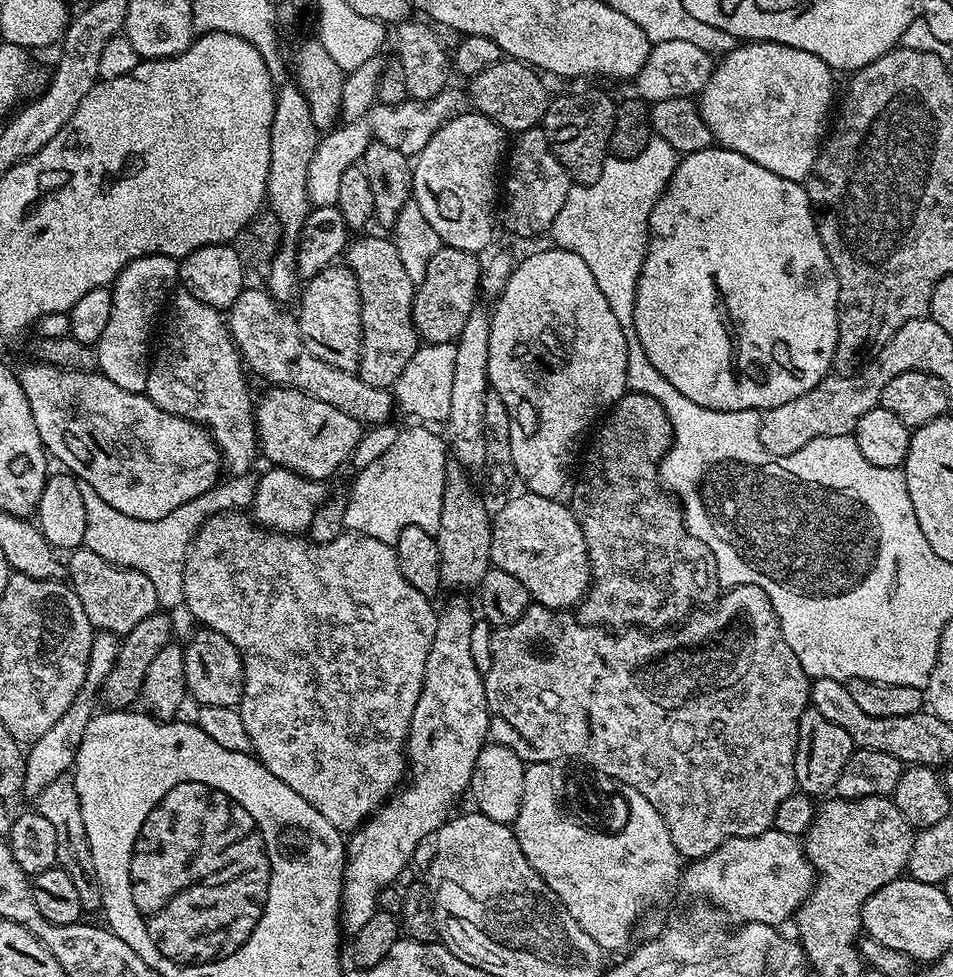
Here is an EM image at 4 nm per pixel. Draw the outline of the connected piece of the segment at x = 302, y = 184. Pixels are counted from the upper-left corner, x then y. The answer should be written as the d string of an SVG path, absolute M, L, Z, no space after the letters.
M285 82L275 89L275 94L276 109L270 128L270 174L266 204L271 215L275 216L280 224L283 243L267 261L269 264L266 291L279 304L288 306L302 291L302 281L296 269L296 241L300 238L300 231L310 211L306 178L310 174L310 162L314 159L314 150L320 144L322 133L318 126L314 126L310 106L297 84Z

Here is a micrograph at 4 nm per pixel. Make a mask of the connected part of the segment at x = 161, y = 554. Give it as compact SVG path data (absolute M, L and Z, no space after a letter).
M252 474L224 478L206 494L178 506L178 510L170 510L166 518L139 520L122 514L122 510L114 510L110 502L102 502L94 486L79 483L78 491L86 512L83 547L94 550L94 554L106 558L106 562L116 564L119 568L133 568L146 574L154 586L157 605L164 610L179 609L184 603L184 563L196 532L214 512L234 512L252 506L256 484L257 477Z

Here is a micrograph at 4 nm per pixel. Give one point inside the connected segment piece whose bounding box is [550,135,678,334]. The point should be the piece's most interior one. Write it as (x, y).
(606, 223)

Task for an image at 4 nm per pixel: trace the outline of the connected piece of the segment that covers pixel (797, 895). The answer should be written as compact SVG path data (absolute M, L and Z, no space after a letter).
M777 828L754 838L730 838L718 846L709 856L702 860L693 860L683 869L682 888L694 898L703 898L709 905L715 906L724 913L729 921L741 924L783 925L783 920L791 921L800 909L800 903L812 893L814 873L812 863L804 852L804 845L790 834L782 834Z

